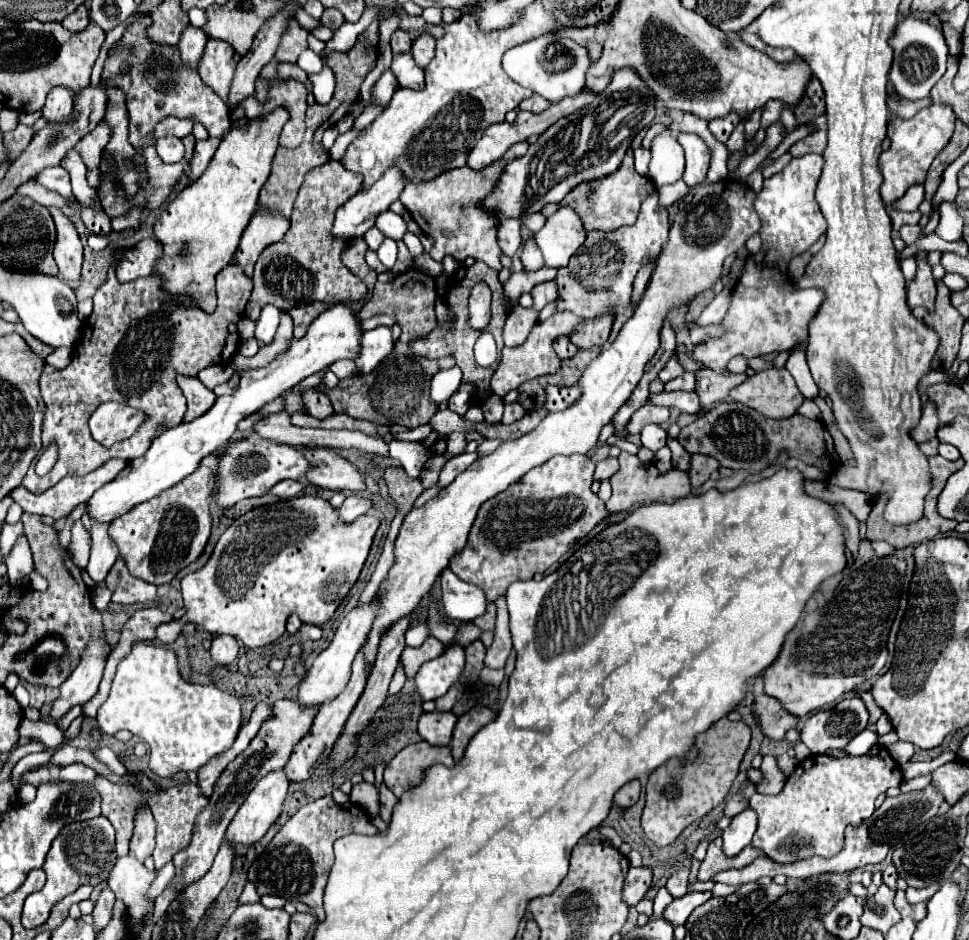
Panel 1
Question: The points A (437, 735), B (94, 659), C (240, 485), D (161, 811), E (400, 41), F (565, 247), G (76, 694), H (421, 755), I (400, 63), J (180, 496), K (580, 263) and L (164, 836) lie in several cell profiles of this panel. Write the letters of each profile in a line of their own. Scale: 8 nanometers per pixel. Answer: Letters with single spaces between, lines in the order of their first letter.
A
B G
C
D L
E
F
H
I
J
K

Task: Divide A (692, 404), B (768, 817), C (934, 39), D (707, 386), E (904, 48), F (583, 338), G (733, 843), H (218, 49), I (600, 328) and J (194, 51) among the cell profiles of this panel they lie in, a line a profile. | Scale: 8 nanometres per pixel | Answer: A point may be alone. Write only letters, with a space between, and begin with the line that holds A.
A
B
C E
D
F I
G
H
J

